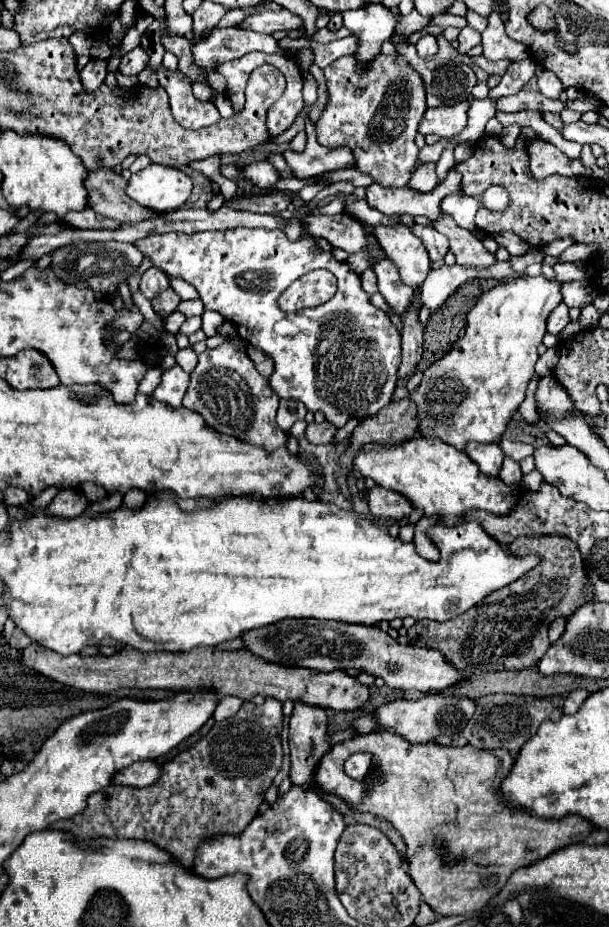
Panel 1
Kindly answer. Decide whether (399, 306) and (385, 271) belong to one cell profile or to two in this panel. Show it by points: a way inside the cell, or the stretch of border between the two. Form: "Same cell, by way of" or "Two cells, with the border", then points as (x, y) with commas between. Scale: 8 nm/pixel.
Same cell, by way of (394, 296)

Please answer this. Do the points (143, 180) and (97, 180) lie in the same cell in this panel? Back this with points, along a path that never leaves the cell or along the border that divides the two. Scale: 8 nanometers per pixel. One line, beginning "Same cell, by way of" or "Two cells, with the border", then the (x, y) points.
Two cells, with the border (127, 180), (126, 195), (136, 201), (138, 205), (153, 211), (155, 214)

